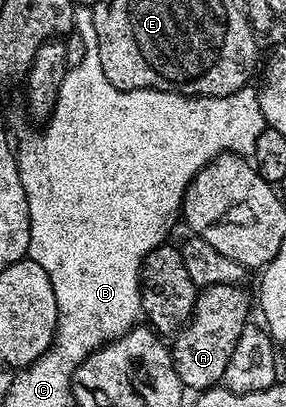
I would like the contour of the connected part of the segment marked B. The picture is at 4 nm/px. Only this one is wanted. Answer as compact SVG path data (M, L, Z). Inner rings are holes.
M90 16L79 17L76 22L76 34L82 37L82 42L86 47L82 50L82 59L78 62L78 67L67 69L66 79L64 84L60 88L58 93L58 102L54 105L54 110L50 113L48 121L45 123L46 131L42 135L34 134L31 138L26 138L22 142L22 147L17 147L16 157L18 159L18 171L20 172L20 180L24 184L26 189L26 195L28 196L28 212L30 213L30 248L28 251L29 261L40 264L40 268L44 268L44 272L48 272L48 280L52 284L52 292L56 296L56 308L58 309L58 324L54 328L54 342L60 344L60 360L76 360L76 365L86 361L91 354L96 350L101 350L103 346L108 342L115 342L117 338L127 334L130 330L133 330L135 326L139 325L143 321L144 315L142 313L142 301L140 300L140 272L142 271L142 265L144 260L148 256L148 252L152 252L157 246L163 245L167 241L166 233L174 226L174 217L177 219L180 214L180 207L182 205L182 198L186 195L186 189L190 187L190 181L197 176L199 172L208 165L213 158L217 158L218 155L231 152L234 154L240 154L243 156L253 155L256 148L256 140L260 140L260 132L267 129L264 116L260 112L260 104L258 103L258 90L253 85L247 84L242 89L232 92L231 94L225 94L219 98L213 96L191 96L189 94L180 94L176 90L134 90L124 91L117 90L115 86L110 84L105 79L104 71L100 64L100 51L97 47L96 29L93 20Z

